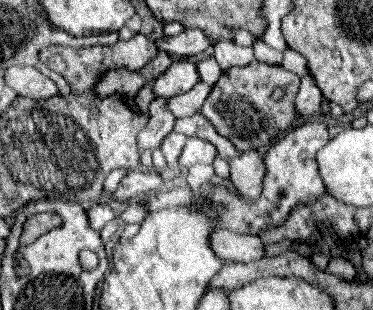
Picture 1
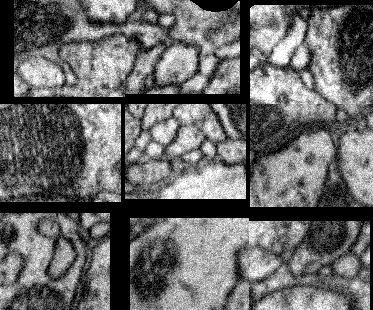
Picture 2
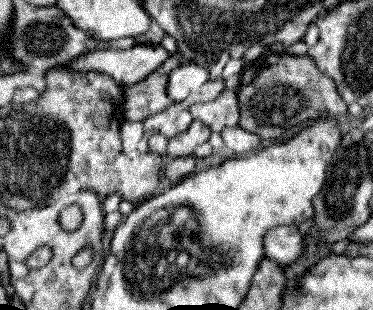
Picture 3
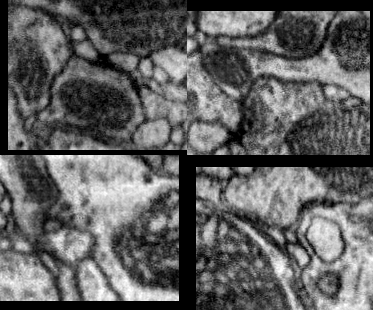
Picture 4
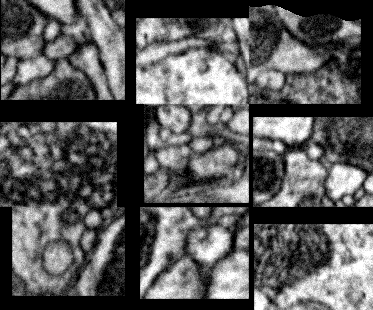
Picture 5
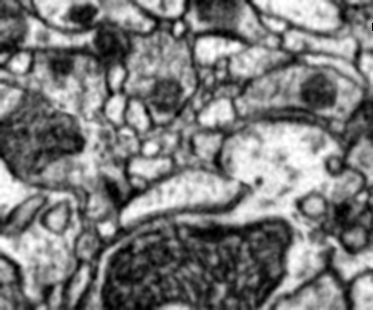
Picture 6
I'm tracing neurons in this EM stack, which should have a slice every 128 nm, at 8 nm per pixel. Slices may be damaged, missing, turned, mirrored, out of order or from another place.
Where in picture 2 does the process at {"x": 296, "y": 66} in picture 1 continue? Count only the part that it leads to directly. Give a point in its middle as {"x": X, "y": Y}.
{"x": 302, "y": 57}

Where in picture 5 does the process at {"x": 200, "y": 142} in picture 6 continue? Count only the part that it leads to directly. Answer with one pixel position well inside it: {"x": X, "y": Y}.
{"x": 216, "y": 162}

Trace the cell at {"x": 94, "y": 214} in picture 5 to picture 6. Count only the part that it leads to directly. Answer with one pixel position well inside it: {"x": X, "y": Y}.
{"x": 88, "y": 245}

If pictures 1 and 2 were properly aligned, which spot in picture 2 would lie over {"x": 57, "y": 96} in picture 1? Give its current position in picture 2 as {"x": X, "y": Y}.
{"x": 70, "y": 89}

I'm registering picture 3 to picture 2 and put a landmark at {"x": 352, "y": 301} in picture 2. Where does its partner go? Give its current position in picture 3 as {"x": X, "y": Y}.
{"x": 365, "y": 277}

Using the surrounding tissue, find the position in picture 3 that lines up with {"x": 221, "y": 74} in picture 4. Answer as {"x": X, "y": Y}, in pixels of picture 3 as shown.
{"x": 138, "y": 73}

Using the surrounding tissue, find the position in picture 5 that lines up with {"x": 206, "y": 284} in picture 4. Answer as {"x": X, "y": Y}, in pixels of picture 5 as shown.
{"x": 43, "y": 187}

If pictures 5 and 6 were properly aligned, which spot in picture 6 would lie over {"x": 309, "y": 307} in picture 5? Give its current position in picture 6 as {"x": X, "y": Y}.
{"x": 68, "y": 194}

